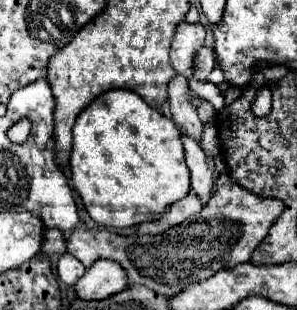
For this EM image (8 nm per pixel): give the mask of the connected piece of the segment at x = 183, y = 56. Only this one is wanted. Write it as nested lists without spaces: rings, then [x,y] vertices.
[[[181,21],[175,31],[175,39],[171,45],[171,65],[175,73],[191,79],[193,75],[193,59],[197,51],[205,45],[205,29],[201,23]]]

